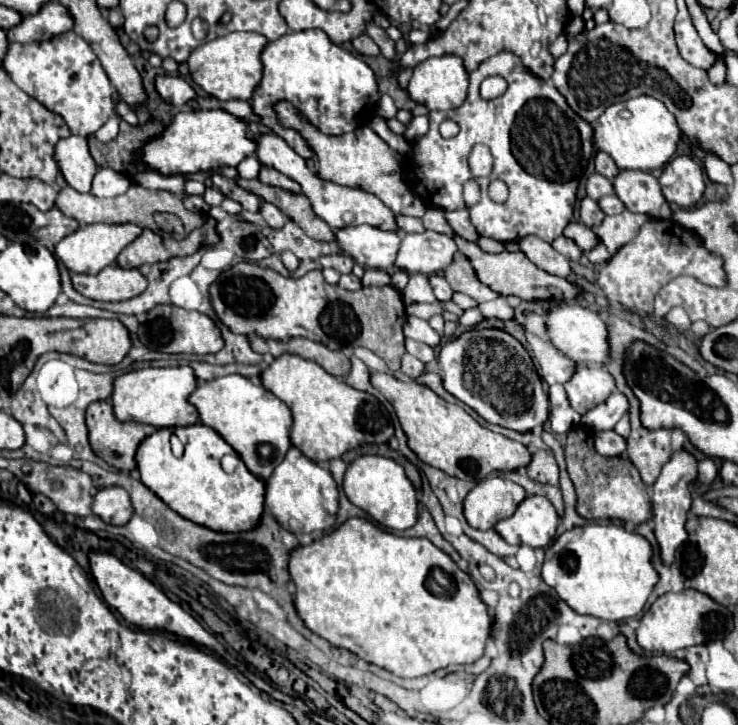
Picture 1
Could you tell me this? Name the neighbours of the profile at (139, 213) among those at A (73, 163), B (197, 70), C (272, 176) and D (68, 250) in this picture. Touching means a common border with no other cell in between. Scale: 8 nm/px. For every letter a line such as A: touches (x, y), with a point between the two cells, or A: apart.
A: touches (78, 190)
B: apart
C: apart
D: touches (112, 223)

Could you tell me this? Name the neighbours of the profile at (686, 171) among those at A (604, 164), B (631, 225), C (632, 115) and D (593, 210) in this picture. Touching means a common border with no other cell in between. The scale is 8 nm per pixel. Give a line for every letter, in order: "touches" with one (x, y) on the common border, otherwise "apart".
A: apart
B: apart
C: touches (667, 162)
D: apart

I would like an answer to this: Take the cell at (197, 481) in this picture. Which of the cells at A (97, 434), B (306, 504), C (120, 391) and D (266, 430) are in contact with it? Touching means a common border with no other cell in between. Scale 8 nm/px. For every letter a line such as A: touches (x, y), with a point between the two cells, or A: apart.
A: touches (137, 449)
B: touches (264, 493)
C: touches (186, 425)
D: touches (218, 434)

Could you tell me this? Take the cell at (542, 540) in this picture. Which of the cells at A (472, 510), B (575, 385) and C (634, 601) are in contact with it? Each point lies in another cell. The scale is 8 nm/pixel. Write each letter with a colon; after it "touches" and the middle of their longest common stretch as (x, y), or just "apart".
A: touches (512, 514)
B: apart
C: touches (550, 544)

